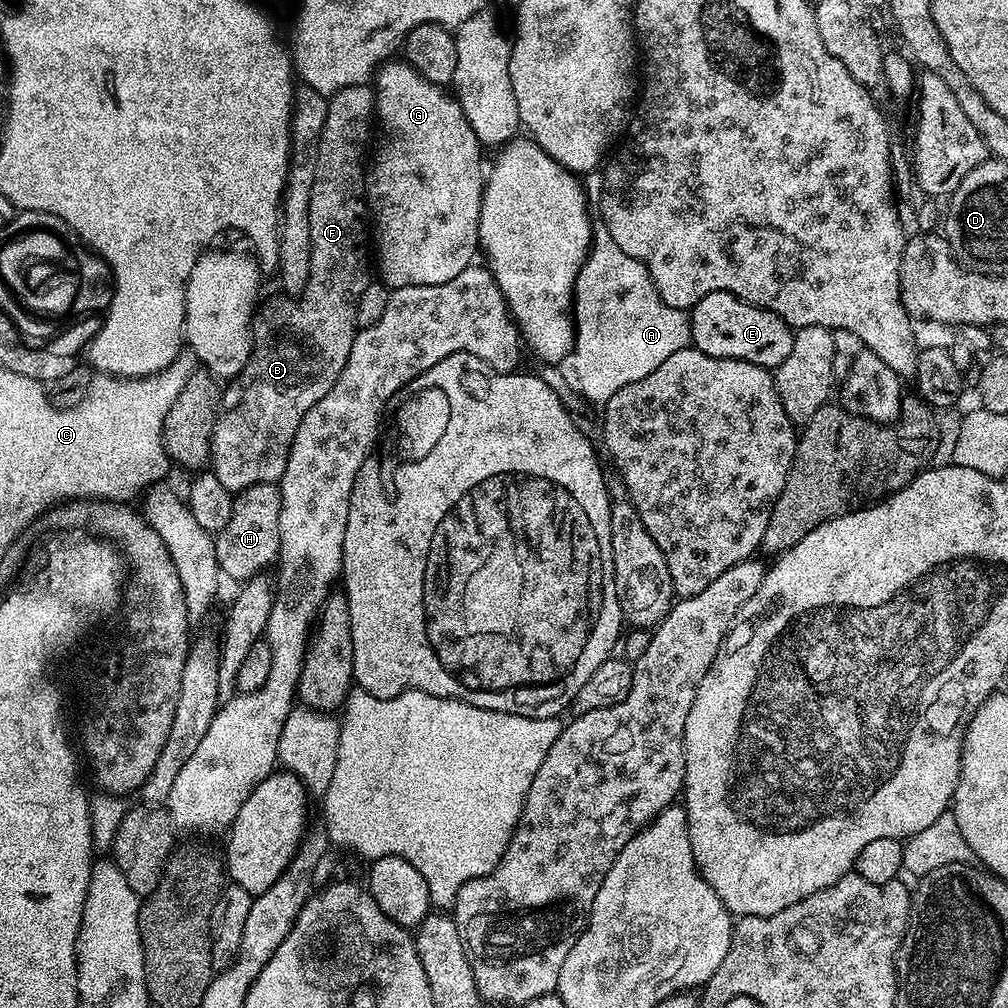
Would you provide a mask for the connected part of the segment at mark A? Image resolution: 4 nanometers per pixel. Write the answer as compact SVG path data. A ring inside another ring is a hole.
M602 226L593 231L592 246L588 249L588 256L584 259L584 265L580 268L580 273L576 279L574 323L576 325L576 345L572 347L570 365L572 364L573 370L576 371L576 380L580 383L581 394L596 406L603 406L610 398L614 398L614 394L618 394L618 390L622 390L622 386L630 386L630 382L638 382L638 378L646 378L646 374L658 370L658 366L662 366L662 362L666 362L666 358L670 358L670 354L678 354L678 350L689 347L692 339L692 321L689 313L683 308L675 308L662 302L662 298L650 278L648 267L642 262L630 258L630 254L626 254L626 250L620 249L618 242L614 242L614 238L610 238L610 230L606 230Z

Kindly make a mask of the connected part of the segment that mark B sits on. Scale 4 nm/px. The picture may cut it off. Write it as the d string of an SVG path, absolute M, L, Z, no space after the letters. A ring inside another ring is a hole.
M320 256L309 260L309 276L312 284L306 282L304 304L295 304L290 298L281 298L255 313L252 321L252 353L246 366L223 389L220 412L212 431L211 471L226 490L239 494L255 484L276 484L286 470L290 446L294 434L310 406L328 394L330 386L336 384L346 362L350 358L350 338L355 338L356 307L360 295L367 290L370 272L360 272L356 264L324 264Z

